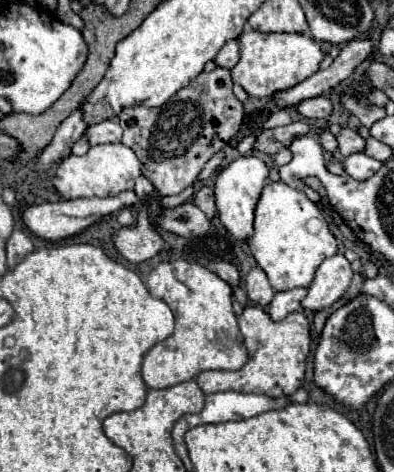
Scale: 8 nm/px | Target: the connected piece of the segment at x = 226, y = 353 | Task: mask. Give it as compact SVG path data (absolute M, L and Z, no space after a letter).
M179 259L159 263L147 277L147 289L153 297L163 299L175 313L173 335L157 343L143 359L143 381L147 387L165 389L195 379L201 371L237 371L247 363L247 349L231 307L231 285L227 281L203 265Z

